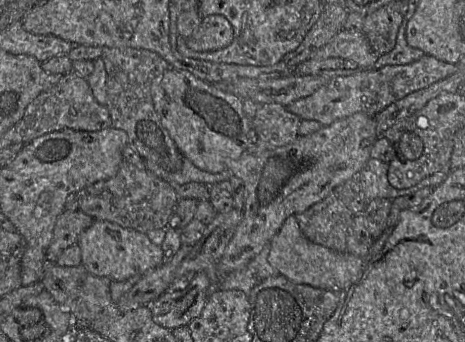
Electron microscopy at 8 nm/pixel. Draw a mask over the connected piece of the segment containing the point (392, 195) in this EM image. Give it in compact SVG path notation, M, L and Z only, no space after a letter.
M370 158L365 167L357 175L367 202L382 198L394 200L398 197L412 195L417 191L430 187L435 188L440 185L448 174L435 174L423 179L413 187L407 189L396 189L388 181L389 164L375 158Z

